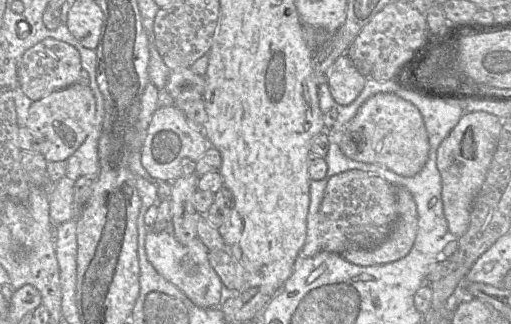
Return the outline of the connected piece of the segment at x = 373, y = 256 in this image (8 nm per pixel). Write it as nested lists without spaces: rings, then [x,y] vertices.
[[[394,187],[397,198],[397,220],[389,236],[372,249],[350,250],[341,256],[359,266],[392,263],[411,251],[418,232],[418,214],[411,193],[404,187]]]

